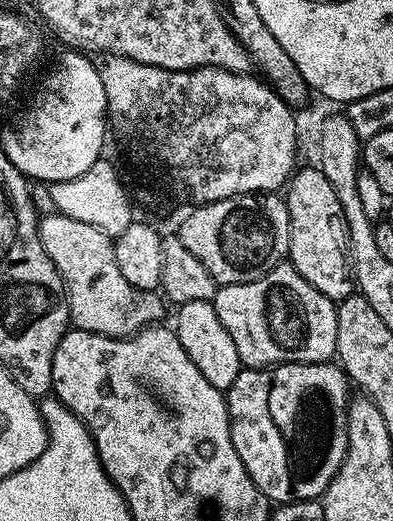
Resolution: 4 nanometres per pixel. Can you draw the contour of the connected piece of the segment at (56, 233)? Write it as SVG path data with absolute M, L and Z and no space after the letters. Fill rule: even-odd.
M62 214L52 215L40 217L37 233L43 242L43 250L47 250L65 283L70 325L78 332L111 338L134 336L141 329L156 325L167 309L166 301L156 291L144 292L123 278L119 262L115 262L114 239L86 222Z

